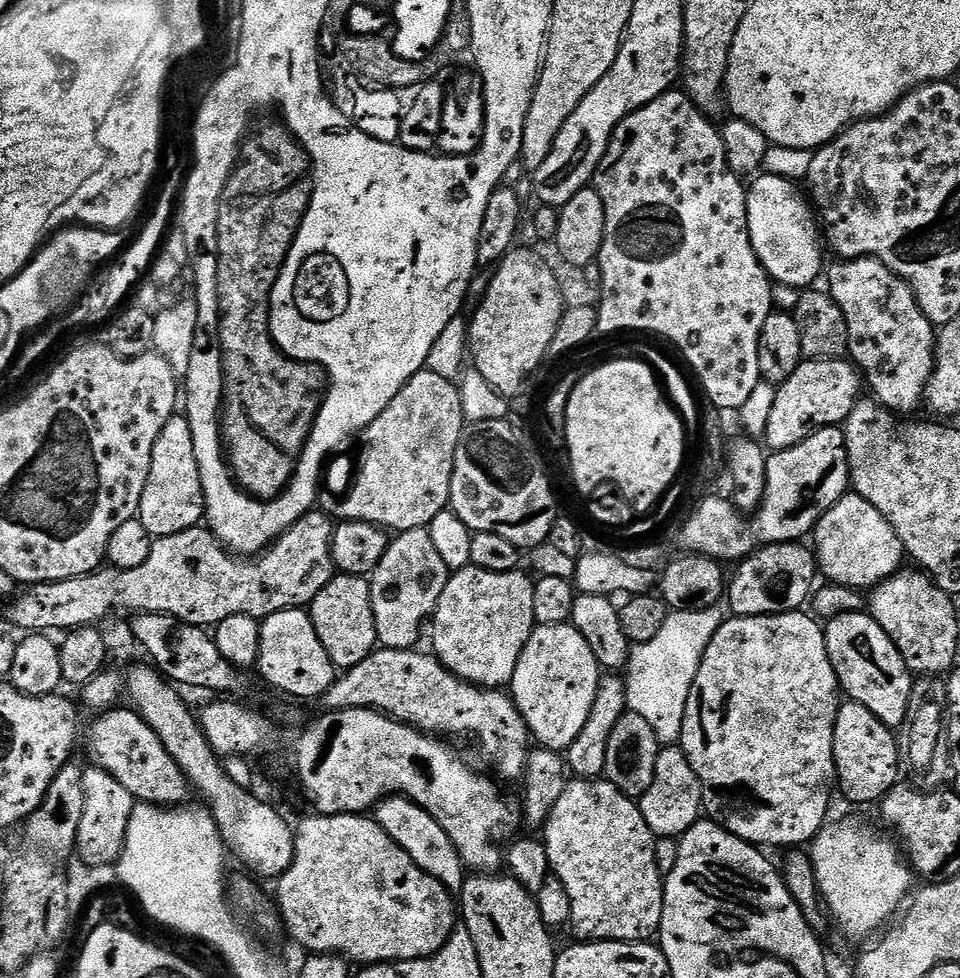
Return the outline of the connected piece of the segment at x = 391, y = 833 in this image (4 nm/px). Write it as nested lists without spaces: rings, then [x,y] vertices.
[[[397,795],[379,801],[375,805],[375,810],[372,818],[376,825],[429,879],[439,882],[439,880],[448,879],[453,874],[456,864],[458,865],[456,849],[428,812],[422,811],[412,801]]]

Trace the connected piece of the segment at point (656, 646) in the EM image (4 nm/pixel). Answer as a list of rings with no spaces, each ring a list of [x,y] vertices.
[[[714,608],[703,611],[686,609],[667,613],[651,639],[637,643],[629,651],[624,668],[625,705],[633,715],[646,722],[657,743],[662,746],[672,746],[679,741],[687,688],[700,665],[703,647],[726,619],[722,610],[721,613]]]

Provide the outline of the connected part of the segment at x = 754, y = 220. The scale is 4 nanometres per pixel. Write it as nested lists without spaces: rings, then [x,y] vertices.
[[[760,174],[749,186],[748,197],[745,200],[743,197],[742,216],[748,219],[746,244],[769,281],[804,290],[819,272],[821,275],[822,264],[820,268],[820,248],[816,245],[816,236],[808,229],[813,220],[809,205],[796,197],[794,185],[792,180],[783,180],[780,176]]]

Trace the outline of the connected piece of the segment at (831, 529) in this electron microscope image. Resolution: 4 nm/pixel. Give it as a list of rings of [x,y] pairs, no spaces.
[[[845,494],[832,506],[820,513],[815,527],[810,533],[810,541],[816,547],[816,564],[825,581],[841,584],[847,588],[866,590],[881,580],[893,575],[897,569],[896,559],[902,556],[902,545],[896,539],[896,532],[878,509],[855,494]]]

